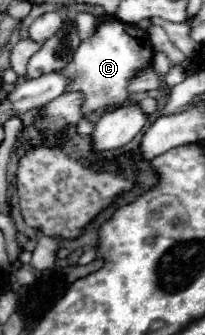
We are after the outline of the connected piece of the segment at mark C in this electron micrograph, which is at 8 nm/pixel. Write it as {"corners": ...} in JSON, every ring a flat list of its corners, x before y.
{"corners":[[112,18,98,24,96,34,78,46,70,66,66,66,66,70,60,70,60,74,72,78,66,90,82,90,86,94,82,112,90,114,96,110,104,110,108,106,124,104,128,98,128,90,126,90,128,80,138,70,150,66,152,56,154,50,146,30,140,30,138,26,130,26]]}

